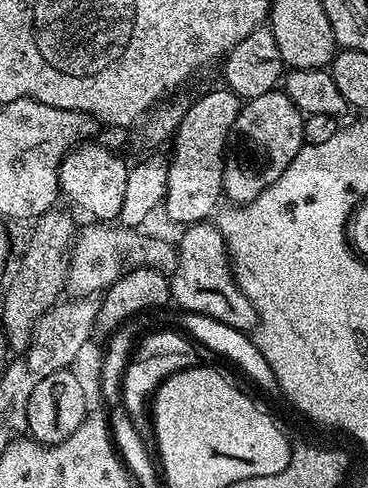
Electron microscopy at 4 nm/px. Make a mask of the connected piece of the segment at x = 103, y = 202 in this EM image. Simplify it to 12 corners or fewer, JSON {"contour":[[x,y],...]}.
{"contour":[[84,142],[63,159],[59,187],[95,222],[115,222],[128,162]]}

